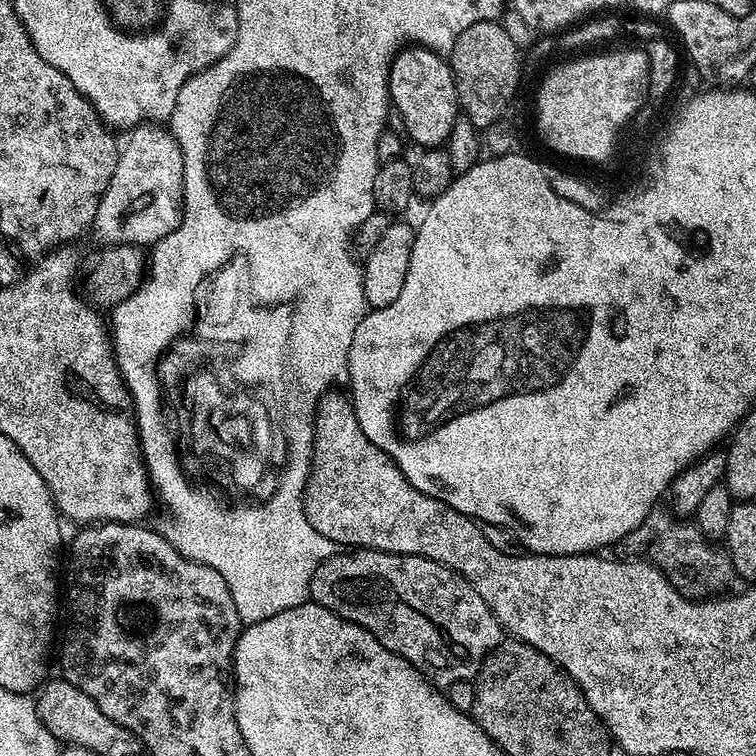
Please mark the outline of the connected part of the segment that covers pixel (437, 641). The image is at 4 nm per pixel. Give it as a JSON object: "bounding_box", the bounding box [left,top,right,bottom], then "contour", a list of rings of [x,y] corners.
{"bounding_box":[310,548,502,690],"contour":[[[362,548],[353,551],[351,554],[353,556],[337,554],[320,563],[318,570],[314,570],[314,578],[310,582],[311,599],[315,603],[321,604],[326,610],[330,610],[334,614],[362,626],[367,632],[374,634],[374,638],[378,638],[378,642],[382,642],[382,646],[386,646],[386,650],[406,658],[406,662],[410,662],[423,676],[428,677],[437,688],[447,690],[454,682],[475,681],[480,674],[480,668],[483,666],[484,660],[502,643],[502,629],[499,622],[494,618],[493,608],[486,606],[486,602],[482,602],[478,590],[474,590],[474,586],[470,586],[470,582],[466,582],[466,578],[462,578],[453,568],[428,560],[425,556],[399,556],[393,552],[376,552],[373,548]]]}

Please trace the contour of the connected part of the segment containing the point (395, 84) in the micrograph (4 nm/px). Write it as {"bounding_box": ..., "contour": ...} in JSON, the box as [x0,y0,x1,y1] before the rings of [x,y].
{"bounding_box":[388,46,458,150],"contour":[[[419,46],[401,47],[388,71],[388,99],[395,115],[400,115],[409,141],[427,150],[440,148],[448,140],[458,118],[458,101],[451,63],[441,53]]]}

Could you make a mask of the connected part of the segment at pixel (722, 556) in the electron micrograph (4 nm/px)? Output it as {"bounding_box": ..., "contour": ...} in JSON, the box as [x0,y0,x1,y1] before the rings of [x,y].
{"bounding_box":[618,506,738,598],"contour":[[[657,506],[635,530],[620,540],[618,548],[624,551],[621,553],[625,557],[643,558],[662,569],[668,581],[685,596],[711,598],[727,593],[731,589],[728,587],[738,580],[727,551],[712,544],[715,543],[695,523],[673,514],[667,507]]]}

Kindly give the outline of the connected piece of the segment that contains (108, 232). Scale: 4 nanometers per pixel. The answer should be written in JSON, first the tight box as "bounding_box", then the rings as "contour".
{"bounding_box":[92,122,184,246],"contour":[[[156,122],[137,124],[127,133],[128,141],[123,141],[116,157],[114,174],[110,178],[110,186],[106,186],[106,194],[102,194],[102,202],[98,202],[96,217],[92,228],[96,236],[105,245],[134,244],[151,246],[156,241],[166,238],[180,225],[180,214],[184,207],[184,159],[178,142],[167,127]]]}

